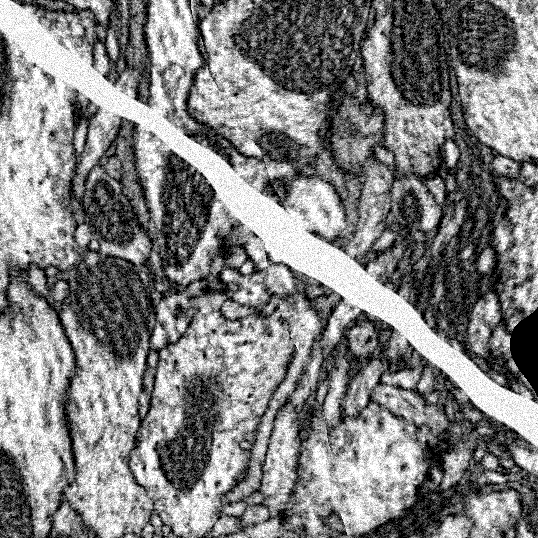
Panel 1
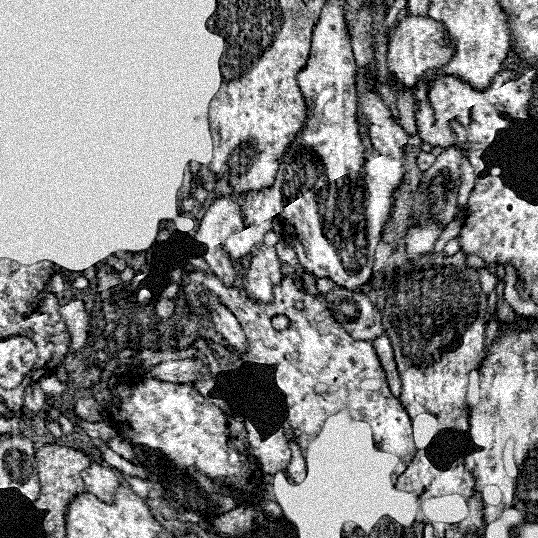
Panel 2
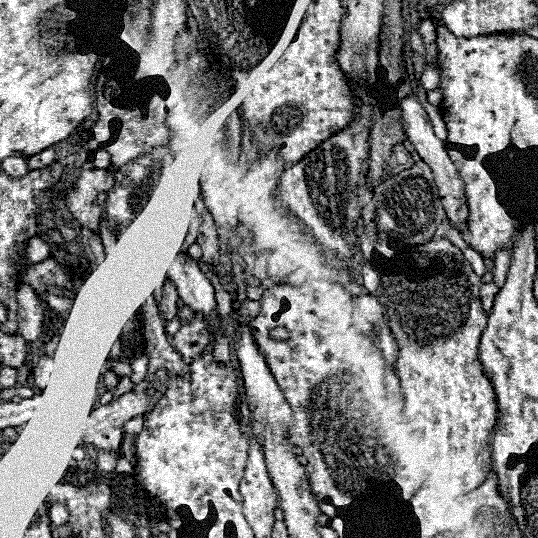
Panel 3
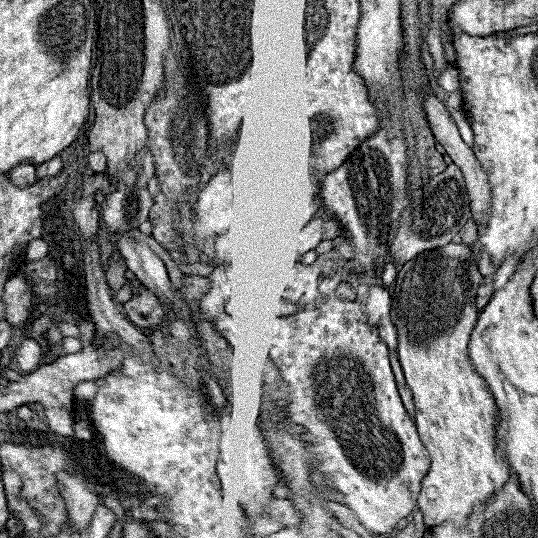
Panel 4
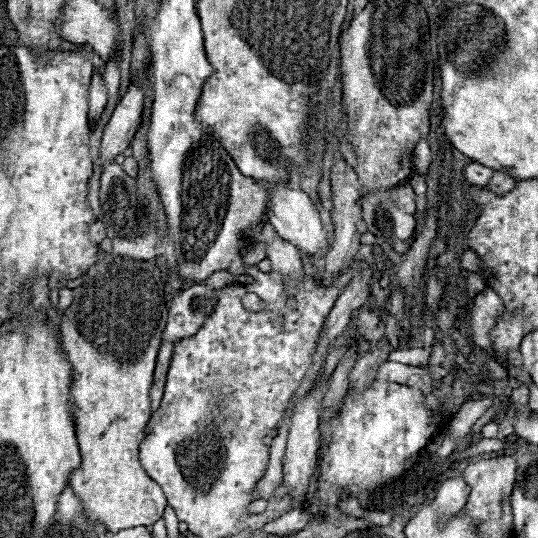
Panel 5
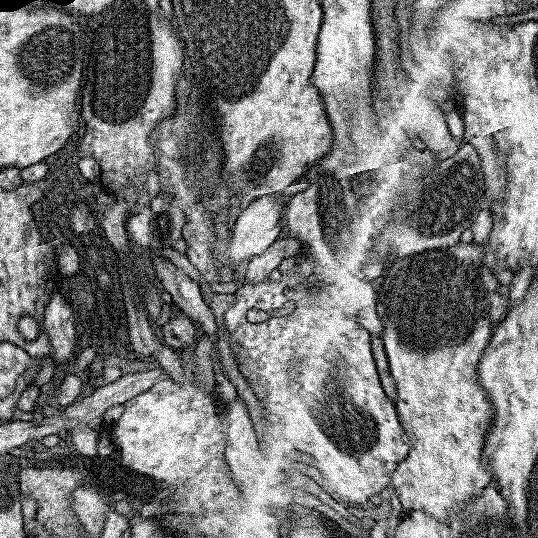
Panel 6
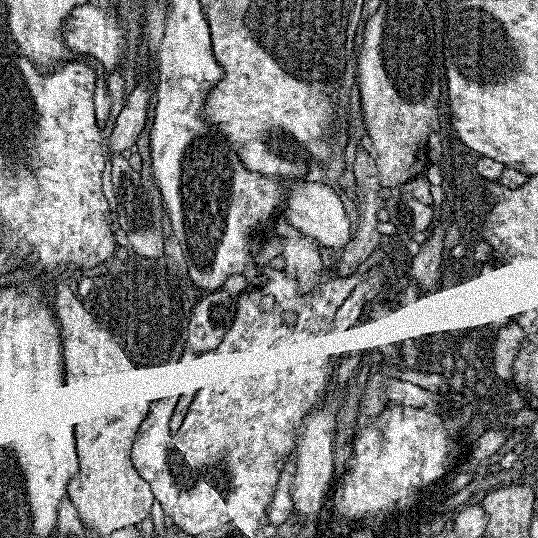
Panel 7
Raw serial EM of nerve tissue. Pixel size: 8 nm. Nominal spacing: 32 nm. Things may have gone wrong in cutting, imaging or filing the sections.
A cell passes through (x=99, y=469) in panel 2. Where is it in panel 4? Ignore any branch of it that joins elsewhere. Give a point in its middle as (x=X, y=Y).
(x=81, y=501)

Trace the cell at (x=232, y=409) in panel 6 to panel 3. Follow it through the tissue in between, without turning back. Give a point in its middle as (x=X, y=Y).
(x=260, y=498)

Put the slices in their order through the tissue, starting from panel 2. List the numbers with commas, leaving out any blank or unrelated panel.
2, 7, 5, 1, 6, 4, 3

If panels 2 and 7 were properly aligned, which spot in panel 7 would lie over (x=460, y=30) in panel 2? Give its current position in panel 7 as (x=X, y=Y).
(x=58, y=15)

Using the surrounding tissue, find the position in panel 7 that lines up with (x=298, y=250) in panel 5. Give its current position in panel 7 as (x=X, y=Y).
(x=317, y=242)

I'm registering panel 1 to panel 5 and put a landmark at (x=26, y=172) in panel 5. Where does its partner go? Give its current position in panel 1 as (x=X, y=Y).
(x=10, y=175)

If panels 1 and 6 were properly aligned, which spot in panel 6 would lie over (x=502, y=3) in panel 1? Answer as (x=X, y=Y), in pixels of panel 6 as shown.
(x=25, y=30)

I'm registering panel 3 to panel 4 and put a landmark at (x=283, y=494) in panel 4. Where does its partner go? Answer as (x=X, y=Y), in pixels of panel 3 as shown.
(x=281, y=514)

